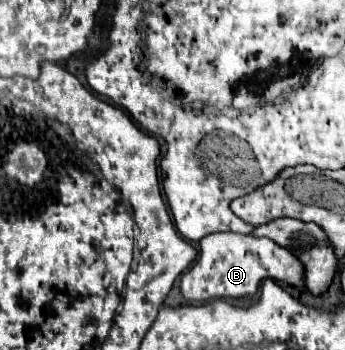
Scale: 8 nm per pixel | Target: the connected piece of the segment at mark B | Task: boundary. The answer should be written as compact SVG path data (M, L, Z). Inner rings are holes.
M214 232L200 240L200 256L196 264L182 276L180 290L186 300L214 300L222 296L242 298L254 294L264 278L294 284L304 288L302 264L286 248L280 248L268 238L254 238L230 232Z

